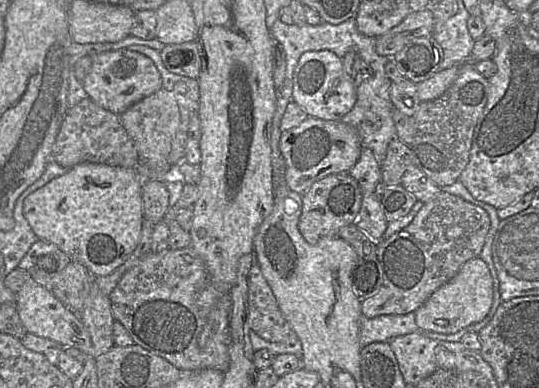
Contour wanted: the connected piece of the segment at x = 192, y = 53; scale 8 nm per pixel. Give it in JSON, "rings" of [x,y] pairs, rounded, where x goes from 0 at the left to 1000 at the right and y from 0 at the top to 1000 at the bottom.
{"rings":[[[367,103],[308,116],[297,142],[317,188],[367,204],[377,162],[375,121]]]}

